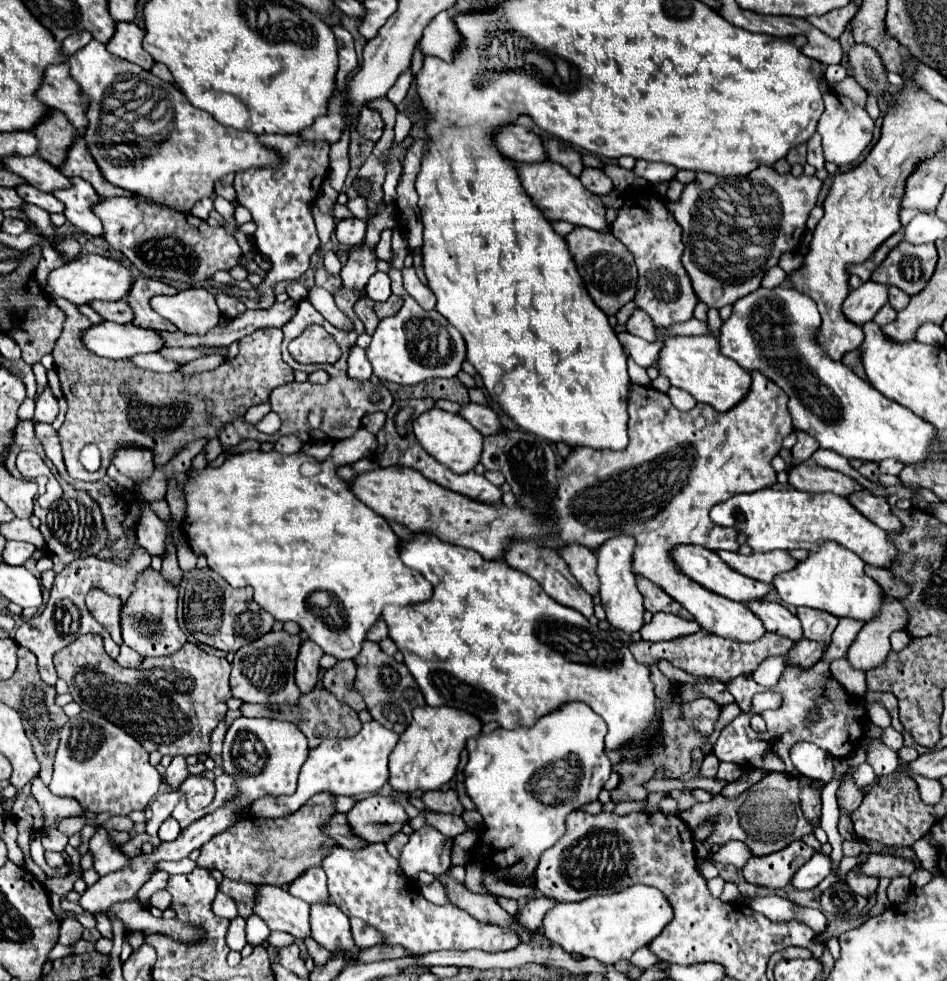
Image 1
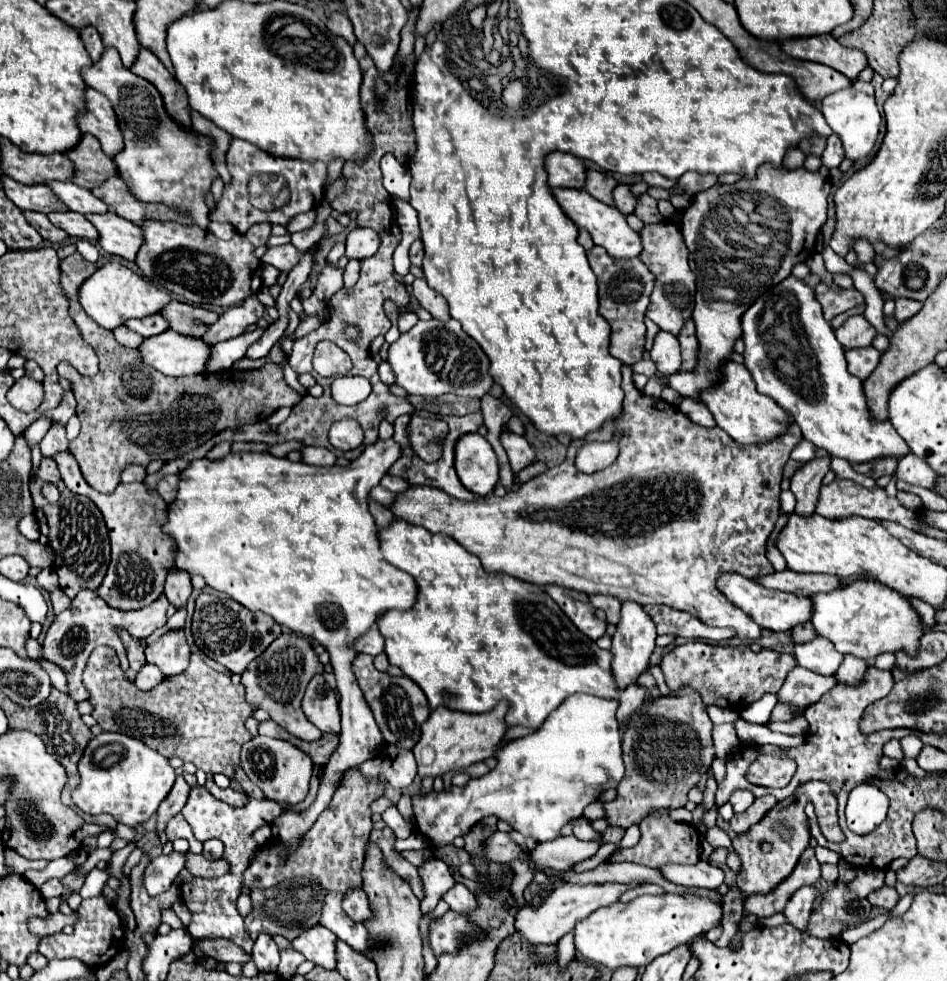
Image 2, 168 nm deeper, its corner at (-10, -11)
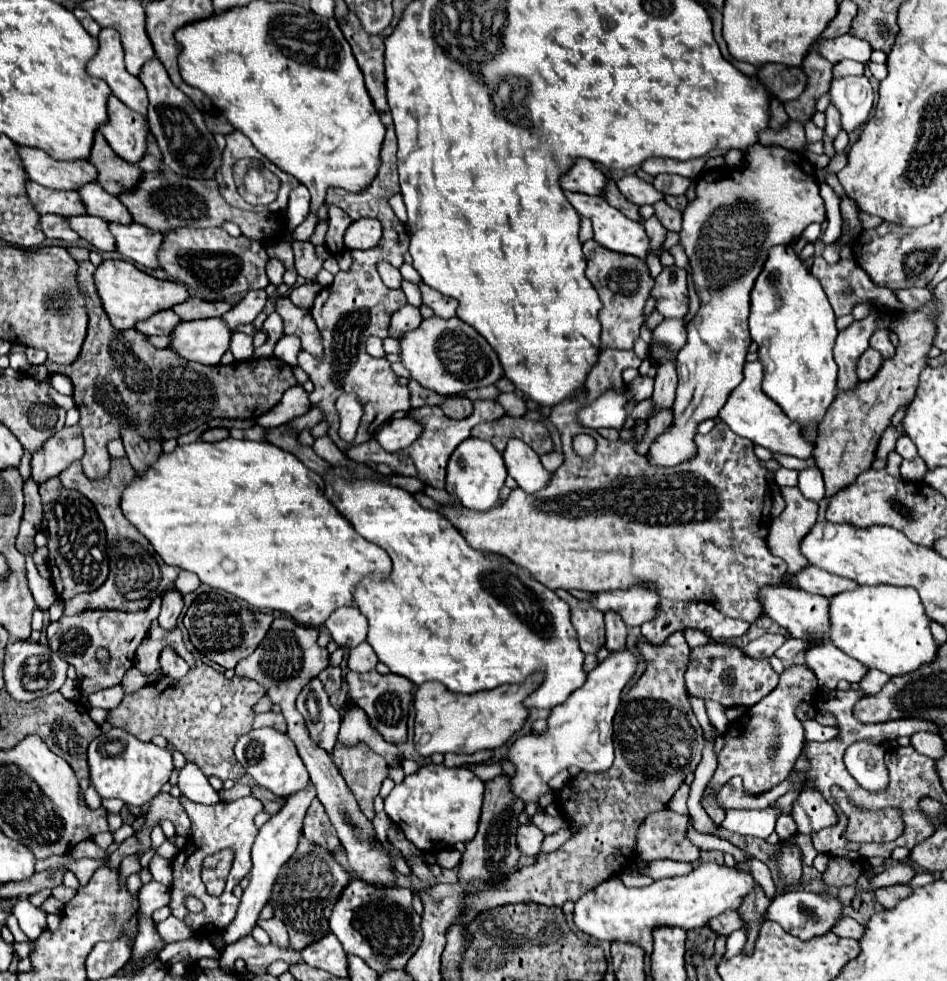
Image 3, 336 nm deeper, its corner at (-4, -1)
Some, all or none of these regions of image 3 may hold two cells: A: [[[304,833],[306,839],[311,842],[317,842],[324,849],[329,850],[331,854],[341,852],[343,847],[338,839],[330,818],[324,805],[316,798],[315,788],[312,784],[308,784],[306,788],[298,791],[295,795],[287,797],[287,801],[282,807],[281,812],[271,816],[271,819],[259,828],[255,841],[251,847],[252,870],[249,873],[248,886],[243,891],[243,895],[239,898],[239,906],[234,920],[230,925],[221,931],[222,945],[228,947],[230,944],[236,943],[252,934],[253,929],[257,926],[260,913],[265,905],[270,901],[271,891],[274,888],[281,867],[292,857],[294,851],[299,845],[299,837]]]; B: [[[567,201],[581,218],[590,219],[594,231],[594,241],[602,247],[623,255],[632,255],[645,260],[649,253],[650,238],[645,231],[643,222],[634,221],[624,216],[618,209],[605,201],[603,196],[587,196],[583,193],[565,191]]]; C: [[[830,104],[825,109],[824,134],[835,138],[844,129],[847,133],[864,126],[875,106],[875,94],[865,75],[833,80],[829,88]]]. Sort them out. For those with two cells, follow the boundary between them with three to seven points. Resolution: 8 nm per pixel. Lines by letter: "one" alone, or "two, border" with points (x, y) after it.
A: two, border (315, 797), (308, 805), (302, 818), (304, 832)
B: one
C: two, border (831, 101), (840, 114), (842, 127)

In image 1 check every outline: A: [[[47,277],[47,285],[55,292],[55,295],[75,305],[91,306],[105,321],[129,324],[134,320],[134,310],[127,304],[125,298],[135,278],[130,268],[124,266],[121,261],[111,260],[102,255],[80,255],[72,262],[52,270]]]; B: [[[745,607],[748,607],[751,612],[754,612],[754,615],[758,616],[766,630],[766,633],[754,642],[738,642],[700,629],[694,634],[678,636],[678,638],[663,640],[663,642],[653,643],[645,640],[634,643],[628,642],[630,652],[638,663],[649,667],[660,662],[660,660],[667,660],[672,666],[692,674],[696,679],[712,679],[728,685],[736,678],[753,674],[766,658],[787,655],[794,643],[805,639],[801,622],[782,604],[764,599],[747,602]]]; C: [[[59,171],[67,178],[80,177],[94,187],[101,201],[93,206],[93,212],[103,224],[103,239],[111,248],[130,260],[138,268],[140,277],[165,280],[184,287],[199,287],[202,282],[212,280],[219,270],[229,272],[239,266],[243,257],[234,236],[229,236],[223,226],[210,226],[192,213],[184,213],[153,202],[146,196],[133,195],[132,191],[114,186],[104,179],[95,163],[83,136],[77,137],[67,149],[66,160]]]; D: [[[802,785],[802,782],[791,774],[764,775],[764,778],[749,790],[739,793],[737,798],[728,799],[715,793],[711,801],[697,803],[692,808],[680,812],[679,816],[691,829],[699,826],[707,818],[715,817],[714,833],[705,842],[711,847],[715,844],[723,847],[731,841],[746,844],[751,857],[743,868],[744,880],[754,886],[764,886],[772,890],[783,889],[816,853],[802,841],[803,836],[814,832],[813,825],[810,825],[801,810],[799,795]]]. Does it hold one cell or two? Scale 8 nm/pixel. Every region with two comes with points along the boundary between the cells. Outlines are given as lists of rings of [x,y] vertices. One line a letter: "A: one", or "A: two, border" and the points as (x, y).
A: two, border (124, 299), (117, 299), (115, 301), (95, 299), (89, 305)
B: two, border (766, 631), (777, 632), (787, 637), (793, 643)
C: two, border (132, 196), (113, 196), (101, 199)
D: two, border (801, 839), (793, 840), (780, 850), (767, 855), (751, 857)

